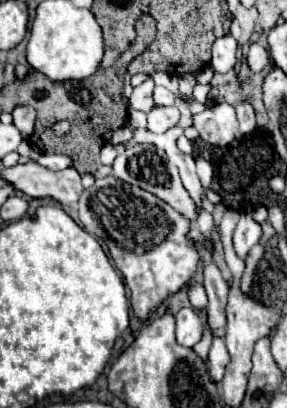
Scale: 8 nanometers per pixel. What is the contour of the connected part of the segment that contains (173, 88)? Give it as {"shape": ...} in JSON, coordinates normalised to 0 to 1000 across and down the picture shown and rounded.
{"shape":[[[551,174],[530,184],[530,194],[537,196],[540,208],[557,208],[582,216],[627,243],[641,243],[641,248],[676,248],[676,238],[641,238],[641,233],[634,233],[634,228],[624,223],[620,189]]]}

